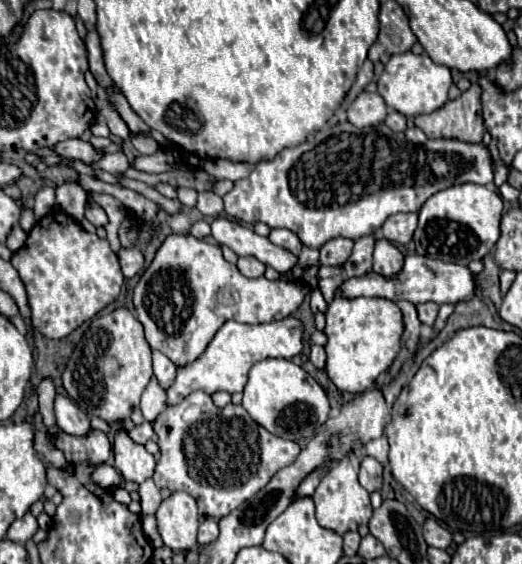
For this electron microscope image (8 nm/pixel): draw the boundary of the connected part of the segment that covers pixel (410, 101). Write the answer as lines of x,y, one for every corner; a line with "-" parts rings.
403,52
389,58
377,86
379,94
383,96
389,108
405,116
419,116
419,114
429,114
447,102
447,92
451,82
453,82
451,70
447,66
435,64
427,54

